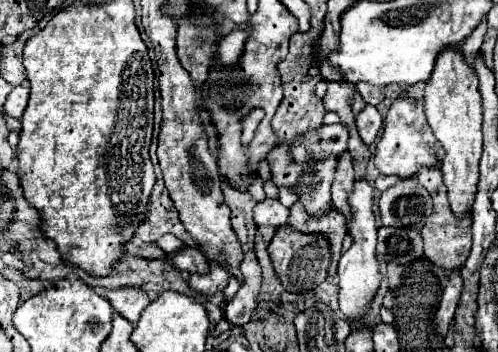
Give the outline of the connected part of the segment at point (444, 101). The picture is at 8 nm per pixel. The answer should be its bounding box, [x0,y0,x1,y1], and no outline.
[426,54,482,218]

